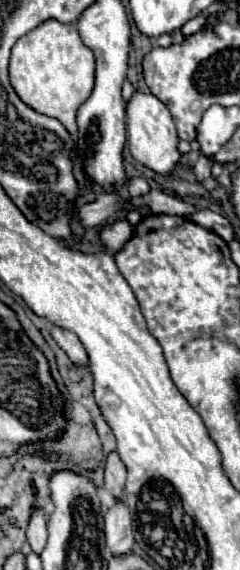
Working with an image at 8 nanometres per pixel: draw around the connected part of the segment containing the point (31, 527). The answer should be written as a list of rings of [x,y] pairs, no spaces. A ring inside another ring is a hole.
[[[34,510],[30,524],[28,524],[28,544],[32,552],[40,554],[46,546],[46,516],[42,510]]]

